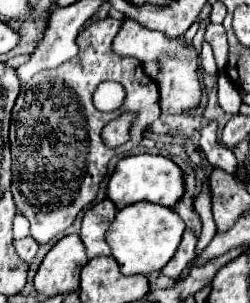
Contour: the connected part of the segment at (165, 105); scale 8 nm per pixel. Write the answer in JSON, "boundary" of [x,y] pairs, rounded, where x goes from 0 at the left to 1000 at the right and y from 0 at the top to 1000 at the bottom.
{"boundary":[[[496,63],[488,96],[472,102],[456,142],[456,175],[544,188],[552,201],[640,201],[648,228],[632,241],[632,300],[640,300],[640,360],[656,380],[736,373],[792,347],[800,333],[800,267],[792,267],[792,182],[768,149],[736,149],[720,135],[672,129],[648,109],[600,102],[528,63]]]}

